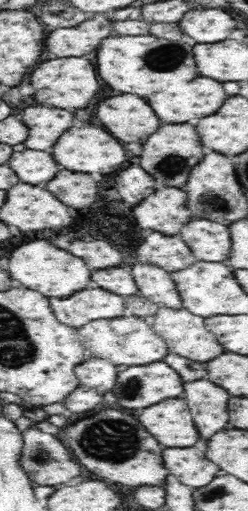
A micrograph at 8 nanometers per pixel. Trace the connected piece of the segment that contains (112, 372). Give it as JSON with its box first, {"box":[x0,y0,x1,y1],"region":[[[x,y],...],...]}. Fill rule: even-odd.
{"box":[75,357,120,395],"region":[[[92,357],[83,364],[78,364],[75,374],[77,374],[81,385],[103,395],[115,388],[115,380],[118,378],[119,370],[120,368],[110,360]]]}

